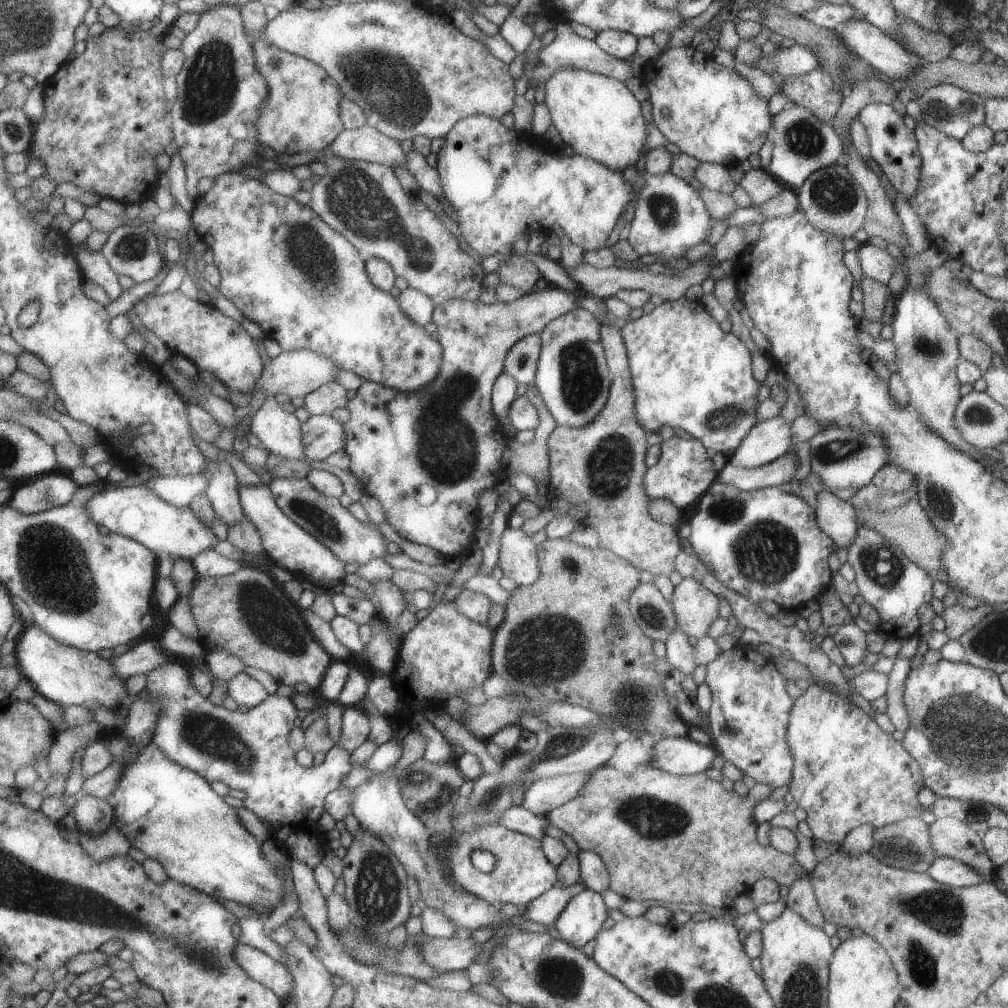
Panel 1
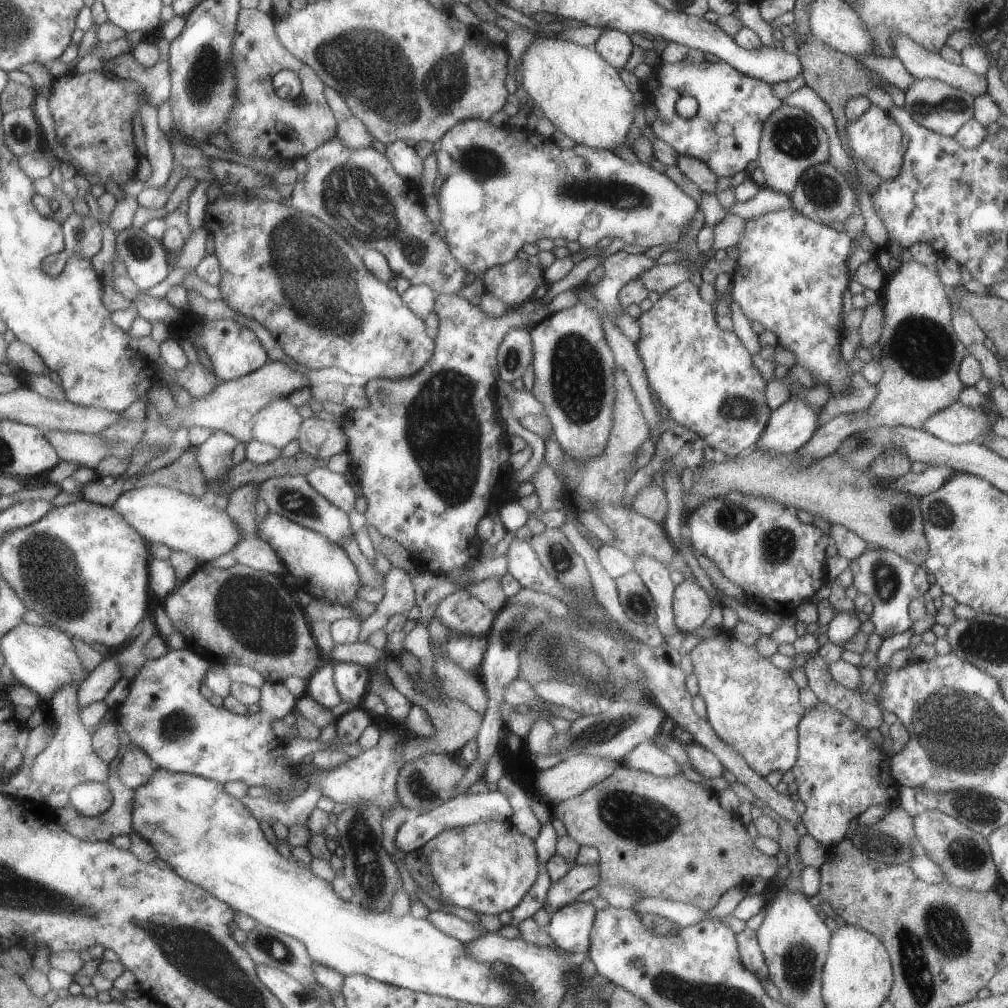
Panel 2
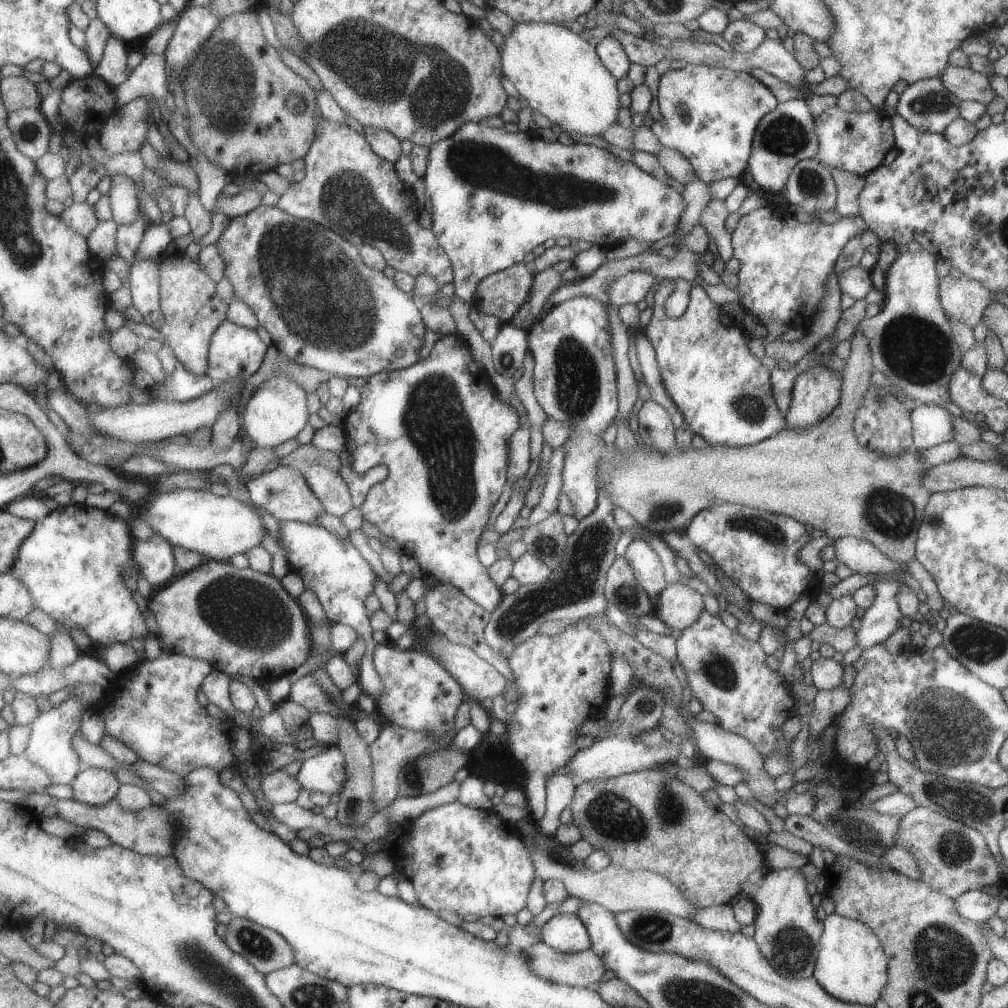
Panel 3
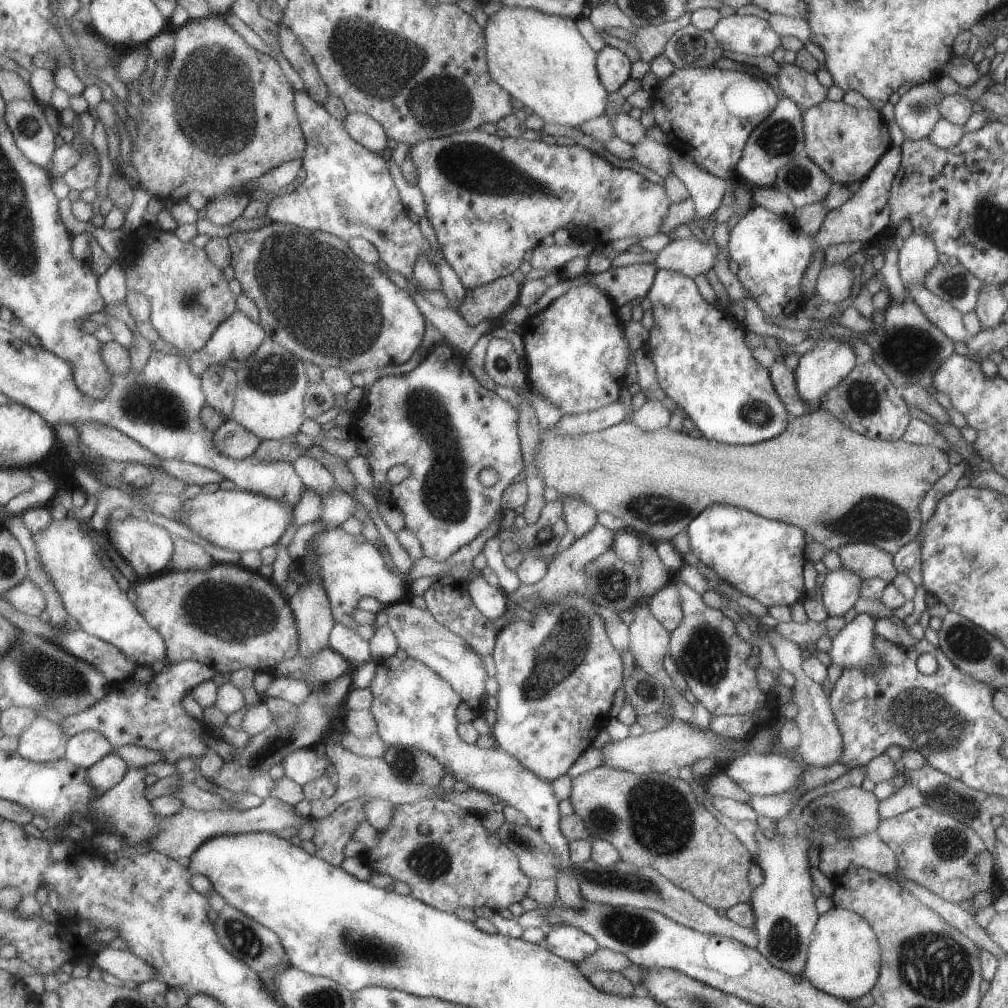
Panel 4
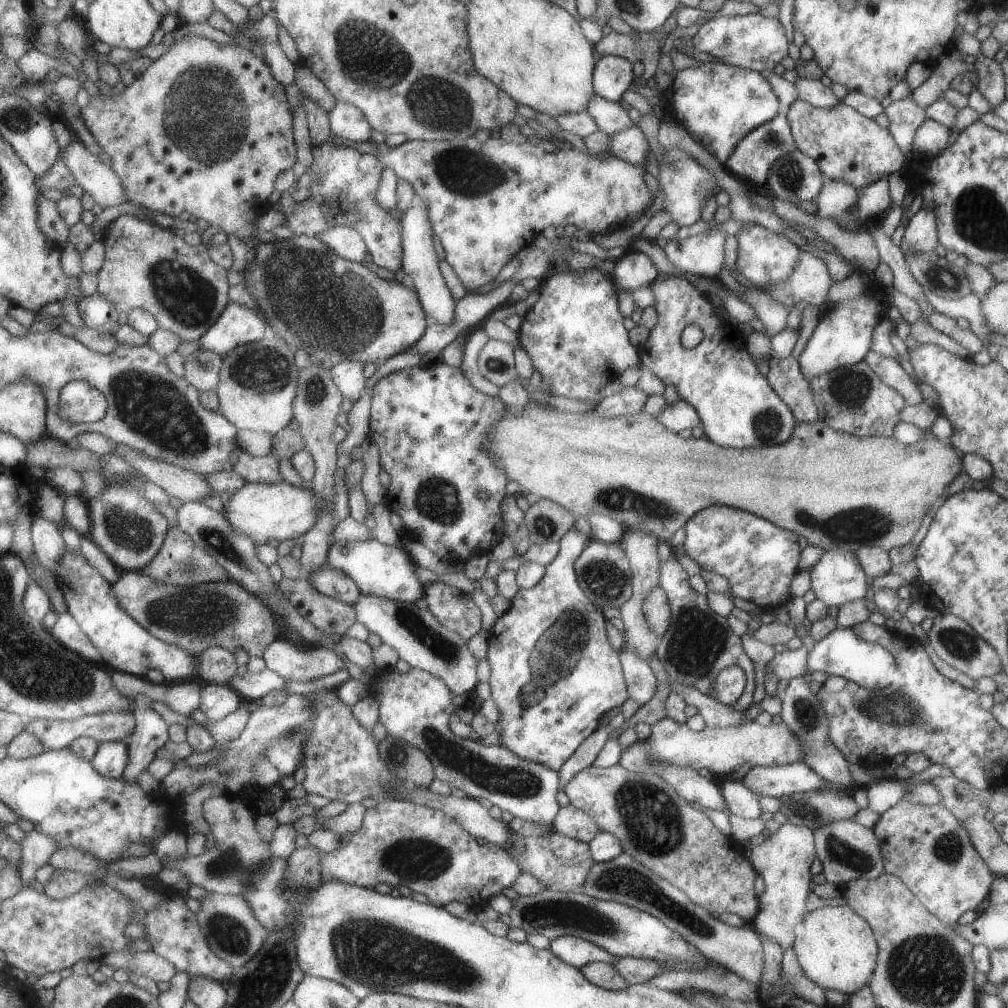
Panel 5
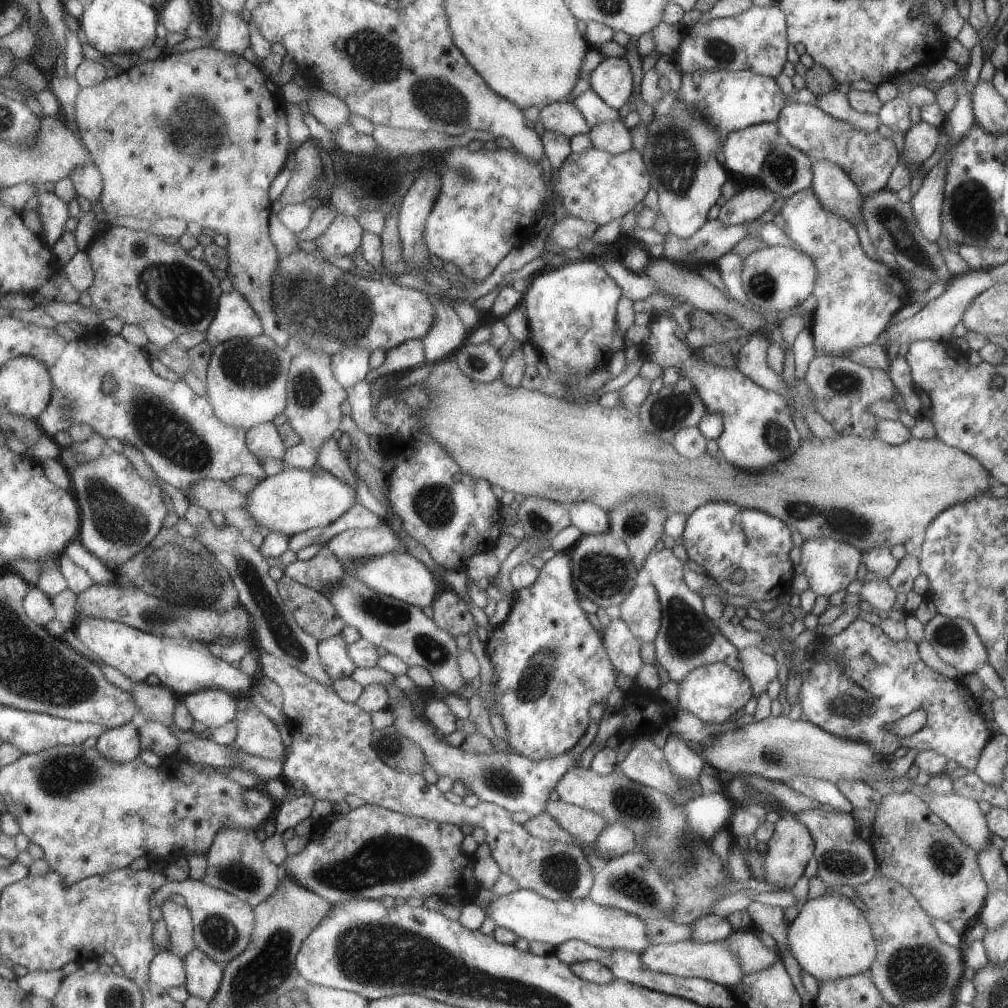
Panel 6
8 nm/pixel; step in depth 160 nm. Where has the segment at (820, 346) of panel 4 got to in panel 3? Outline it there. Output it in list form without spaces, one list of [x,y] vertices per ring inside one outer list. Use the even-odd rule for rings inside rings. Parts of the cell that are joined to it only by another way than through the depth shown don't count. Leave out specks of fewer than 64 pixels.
[[[819,364],[797,375],[791,389],[791,402],[787,412],[784,413],[785,427],[788,429],[805,429],[815,426],[818,422],[827,418],[838,405],[841,385],[840,372],[832,371],[823,365],[819,366]]]

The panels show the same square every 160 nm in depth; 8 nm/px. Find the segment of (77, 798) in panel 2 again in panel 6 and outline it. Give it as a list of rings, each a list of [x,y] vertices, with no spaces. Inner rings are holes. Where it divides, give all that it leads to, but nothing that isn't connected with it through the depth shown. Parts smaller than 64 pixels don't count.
[[[137,722],[107,729],[97,740],[97,750],[110,761],[128,763],[142,753]]]

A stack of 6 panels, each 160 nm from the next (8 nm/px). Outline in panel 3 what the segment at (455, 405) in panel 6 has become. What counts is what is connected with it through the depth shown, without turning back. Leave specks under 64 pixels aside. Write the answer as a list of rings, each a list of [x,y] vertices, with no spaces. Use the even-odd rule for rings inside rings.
[[[855,332],[849,340],[850,353],[840,372],[842,385],[838,405],[827,418],[815,426],[805,429],[785,427],[777,434],[747,446],[730,447],[708,443],[701,449],[690,446],[685,452],[678,452],[675,446],[667,455],[643,444],[639,444],[632,454],[622,454],[615,451],[612,444],[606,444],[598,466],[598,488],[605,488],[615,507],[625,510],[643,530],[656,536],[668,530],[683,532],[693,515],[709,505],[735,503],[784,514],[803,525],[809,524],[815,530],[822,530],[831,540],[846,536],[866,540],[893,562],[904,565],[914,558],[916,532],[930,495],[920,483],[920,478],[929,467],[915,450],[907,450],[889,458],[867,450],[856,441],[852,429],[853,416],[849,411],[860,406],[863,393],[870,385],[869,377],[873,366],[865,336]]]

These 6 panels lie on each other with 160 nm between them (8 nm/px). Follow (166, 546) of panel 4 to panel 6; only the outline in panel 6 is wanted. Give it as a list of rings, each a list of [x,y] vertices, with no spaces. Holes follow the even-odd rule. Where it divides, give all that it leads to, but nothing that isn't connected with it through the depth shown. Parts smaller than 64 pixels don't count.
[[[105,450],[98,458],[77,464],[75,469],[70,471],[74,482],[73,492],[82,506],[82,528],[79,535],[82,543],[104,563],[114,562],[118,567],[125,565],[143,552],[162,532],[168,513],[161,498],[167,494],[154,482],[141,478],[123,452]]]

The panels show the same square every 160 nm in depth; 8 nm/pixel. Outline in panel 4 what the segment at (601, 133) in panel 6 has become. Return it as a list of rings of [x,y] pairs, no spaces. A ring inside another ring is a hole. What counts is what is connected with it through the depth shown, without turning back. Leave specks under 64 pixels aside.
[[[643,137],[633,145],[635,160],[639,164],[656,172],[659,176],[666,177],[672,174],[670,154],[673,148],[667,144],[660,144],[651,137]]]

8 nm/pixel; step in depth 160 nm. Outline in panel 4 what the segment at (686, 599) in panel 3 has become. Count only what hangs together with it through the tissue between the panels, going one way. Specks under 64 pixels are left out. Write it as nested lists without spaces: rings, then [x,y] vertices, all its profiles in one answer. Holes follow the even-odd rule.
[[[674,582],[659,587],[648,598],[648,607],[655,620],[669,632],[682,621],[682,606]]]

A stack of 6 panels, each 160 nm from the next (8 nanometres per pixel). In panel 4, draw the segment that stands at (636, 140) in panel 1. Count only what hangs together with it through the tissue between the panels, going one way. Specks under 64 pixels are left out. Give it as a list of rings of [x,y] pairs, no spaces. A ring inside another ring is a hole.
[[[502,5],[494,16],[489,16],[485,32],[490,73],[523,106],[542,118],[545,124],[552,123],[557,126],[562,124],[579,128],[585,121],[604,114],[605,102],[607,102],[605,98],[608,92],[597,74],[596,52],[581,37],[575,21],[533,9]]]

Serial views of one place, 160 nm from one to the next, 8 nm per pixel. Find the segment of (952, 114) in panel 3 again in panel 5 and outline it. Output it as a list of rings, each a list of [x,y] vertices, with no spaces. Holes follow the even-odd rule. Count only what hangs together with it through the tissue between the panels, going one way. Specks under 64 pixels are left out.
[[[907,95],[898,101],[891,102],[883,109],[883,112],[889,121],[887,130],[897,143],[898,149],[905,156],[911,155],[915,131],[927,119],[924,115],[924,108],[921,108],[911,95]]]

